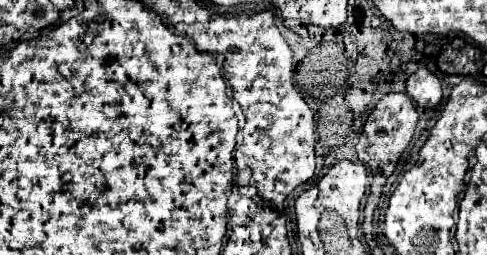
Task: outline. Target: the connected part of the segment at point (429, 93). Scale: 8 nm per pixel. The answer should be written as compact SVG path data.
M419 67L407 77L407 95L419 107L435 107L441 101L441 83L425 67Z

